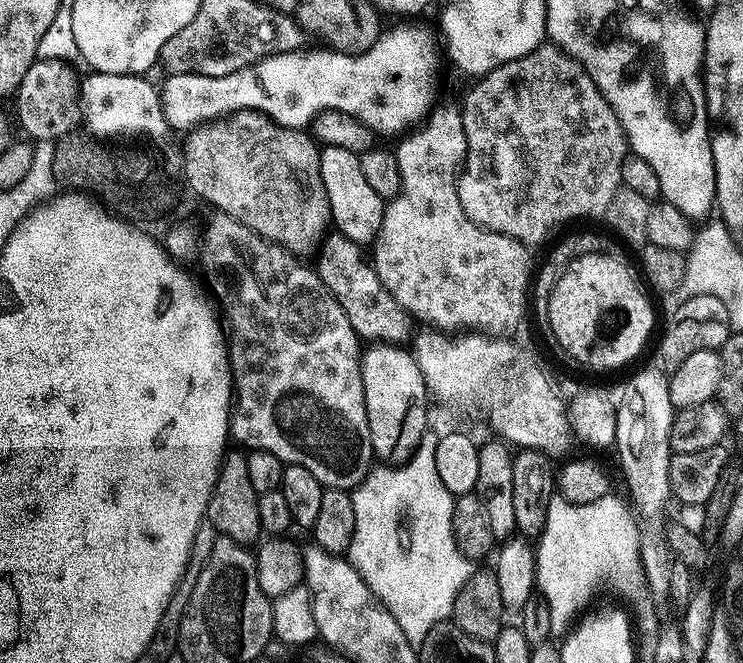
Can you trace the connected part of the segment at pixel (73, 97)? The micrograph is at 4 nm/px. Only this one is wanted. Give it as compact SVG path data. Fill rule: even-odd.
M37 58L16 88L16 116L20 119L21 130L25 132L23 135L29 141L63 141L68 136L67 132L78 124L76 77L64 64L67 63L60 58Z

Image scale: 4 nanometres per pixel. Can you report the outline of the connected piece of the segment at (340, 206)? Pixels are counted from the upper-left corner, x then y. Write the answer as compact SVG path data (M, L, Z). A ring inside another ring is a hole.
M324 146L319 149L319 155L320 178L332 211L330 220L334 228L336 224L335 231L350 238L355 244L371 245L382 226L386 201L378 194L374 194L372 187L367 184L357 153L342 150L342 146Z

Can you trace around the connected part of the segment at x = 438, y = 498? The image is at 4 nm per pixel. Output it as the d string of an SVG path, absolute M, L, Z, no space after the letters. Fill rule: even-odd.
M429 430L421 437L415 451L403 462L384 462L373 467L364 480L351 489L350 495L354 502L354 522L372 522L372 536L390 536L392 548L392 564L400 566L402 578L410 584L410 608L412 616L420 620L422 630L435 628L447 621L452 614L454 598L458 590L472 577L473 561L460 552L456 545L452 515L455 499L446 486L442 486L442 478L438 478L438 466L434 466L434 450L438 439L437 433Z

